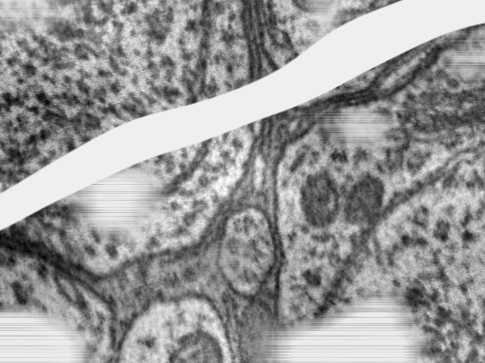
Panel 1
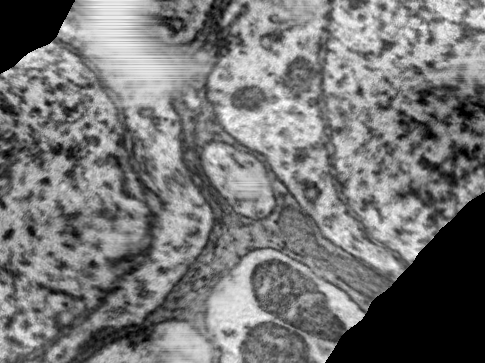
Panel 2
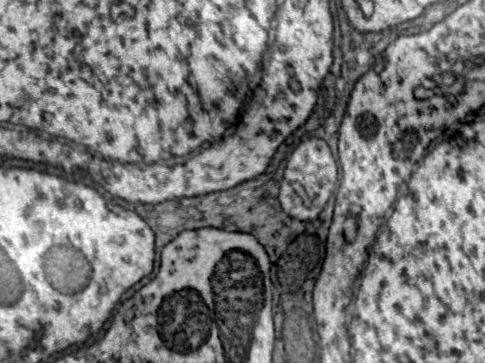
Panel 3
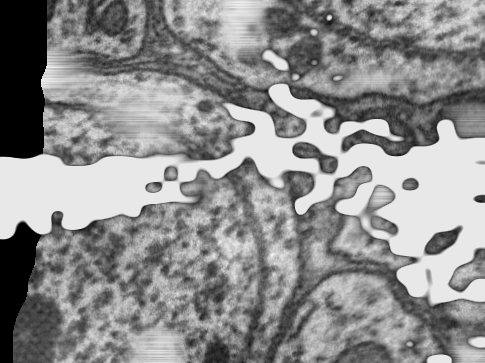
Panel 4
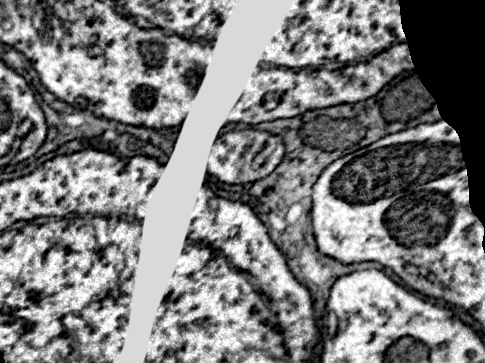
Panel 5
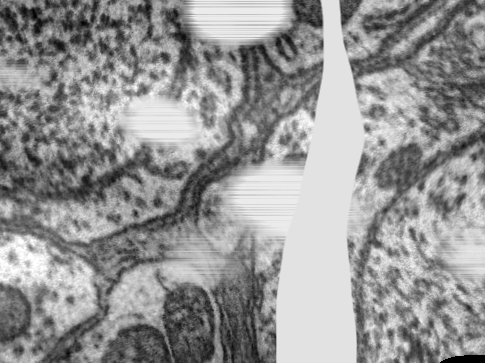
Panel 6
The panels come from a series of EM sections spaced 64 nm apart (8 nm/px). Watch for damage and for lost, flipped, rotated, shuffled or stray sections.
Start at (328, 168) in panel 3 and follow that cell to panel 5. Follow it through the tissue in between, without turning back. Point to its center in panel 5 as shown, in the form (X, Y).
(230, 157)

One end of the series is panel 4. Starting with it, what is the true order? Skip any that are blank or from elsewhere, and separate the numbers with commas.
4, 5, 3, 2, 6, 1

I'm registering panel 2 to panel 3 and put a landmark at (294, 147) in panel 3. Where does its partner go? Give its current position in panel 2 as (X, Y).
(204, 171)

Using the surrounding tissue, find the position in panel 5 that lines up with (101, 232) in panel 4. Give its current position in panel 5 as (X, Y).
(69, 324)

